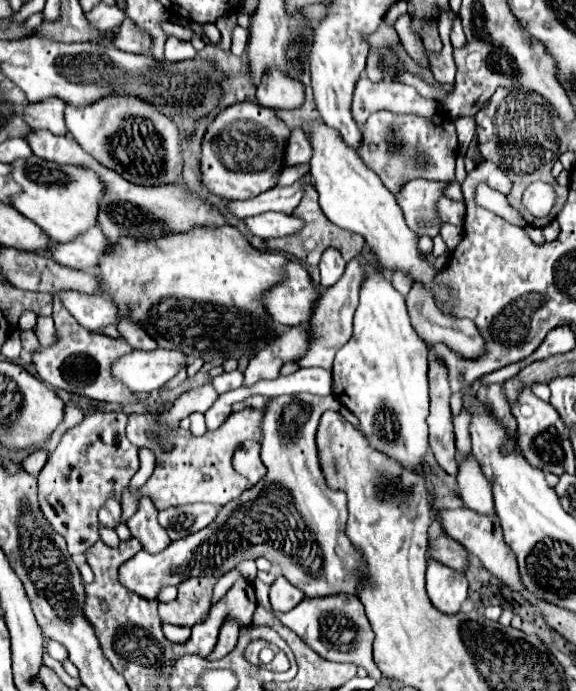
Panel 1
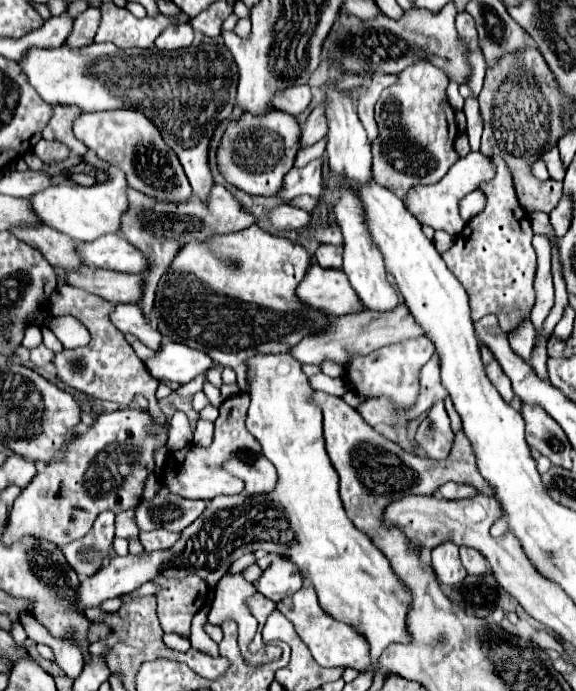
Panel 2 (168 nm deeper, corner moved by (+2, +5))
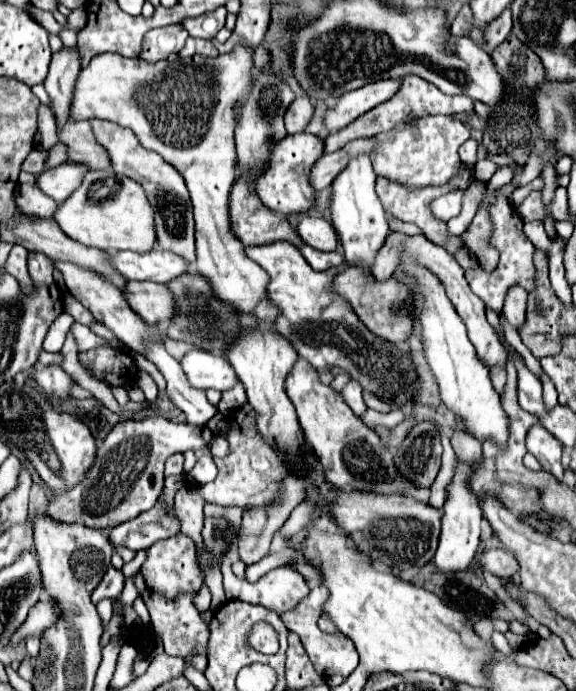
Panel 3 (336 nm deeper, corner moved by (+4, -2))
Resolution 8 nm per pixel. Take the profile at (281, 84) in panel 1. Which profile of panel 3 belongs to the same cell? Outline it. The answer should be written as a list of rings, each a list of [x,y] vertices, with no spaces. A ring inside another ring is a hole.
[[[296,97],[296,99],[290,103],[290,107],[288,107],[286,115],[284,115],[286,131],[288,131],[290,135],[304,131],[304,127],[308,125],[312,113],[314,113],[314,107],[312,107],[310,99],[308,99],[308,97]]]

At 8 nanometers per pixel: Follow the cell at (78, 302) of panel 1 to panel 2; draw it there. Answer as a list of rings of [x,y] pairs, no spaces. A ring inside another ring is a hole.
[[[136,304],[116,306],[112,320],[124,334],[134,334],[142,344],[146,344],[154,352],[158,352],[158,348],[162,346],[162,334],[150,324],[150,320],[142,314]]]

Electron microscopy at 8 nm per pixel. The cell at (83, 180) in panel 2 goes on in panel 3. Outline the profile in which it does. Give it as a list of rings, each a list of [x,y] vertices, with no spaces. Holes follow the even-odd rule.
[[[102,169],[88,171],[84,175],[82,185],[54,211],[54,221],[70,239],[86,247],[96,247],[110,253],[122,249],[146,253],[156,241],[152,215],[154,213],[146,193],[136,181],[124,175],[116,175],[112,169]]]

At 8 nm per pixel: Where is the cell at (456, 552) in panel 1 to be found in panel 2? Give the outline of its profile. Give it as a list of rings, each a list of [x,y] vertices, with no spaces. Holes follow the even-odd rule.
[[[460,546],[460,558],[462,558],[462,564],[464,564],[464,568],[466,568],[468,574],[482,576],[482,574],[488,574],[490,572],[488,560],[478,550],[474,550],[474,548]]]

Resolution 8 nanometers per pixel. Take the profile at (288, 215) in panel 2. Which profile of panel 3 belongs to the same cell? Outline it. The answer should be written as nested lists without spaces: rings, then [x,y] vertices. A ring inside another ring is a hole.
[[[302,215],[298,225],[296,225],[296,233],[300,235],[300,239],[320,251],[334,251],[338,245],[336,239],[336,231],[334,227],[320,219],[320,217],[310,217],[310,215]]]

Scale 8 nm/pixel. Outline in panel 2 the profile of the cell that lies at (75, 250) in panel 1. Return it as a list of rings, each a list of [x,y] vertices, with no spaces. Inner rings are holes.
[[[120,234],[102,236],[90,244],[78,244],[78,252],[88,266],[124,274],[148,272],[148,258]]]

